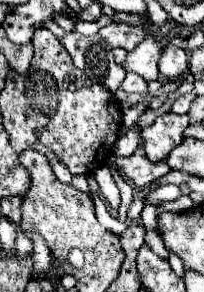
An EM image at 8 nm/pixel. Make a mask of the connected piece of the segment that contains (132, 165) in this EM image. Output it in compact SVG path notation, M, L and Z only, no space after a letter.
M141 128L137 130L139 145L134 152L134 156L130 158L112 158L114 170L118 172L118 176L122 180L130 180L132 186L140 186L140 184L150 184L158 178L162 178L164 174L170 172L170 166L166 162L150 162L146 158L144 148L142 146L143 140L141 137Z

